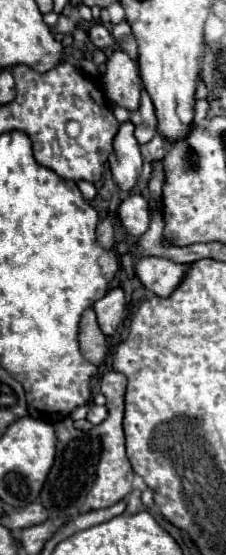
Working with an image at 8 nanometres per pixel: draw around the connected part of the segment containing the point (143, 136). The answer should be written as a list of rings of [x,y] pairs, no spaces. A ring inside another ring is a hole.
[[[142,89],[142,103],[136,111],[132,111],[130,121],[136,125],[136,139],[138,143],[148,143],[156,135],[156,115],[154,115],[154,105],[148,97],[148,93]]]

